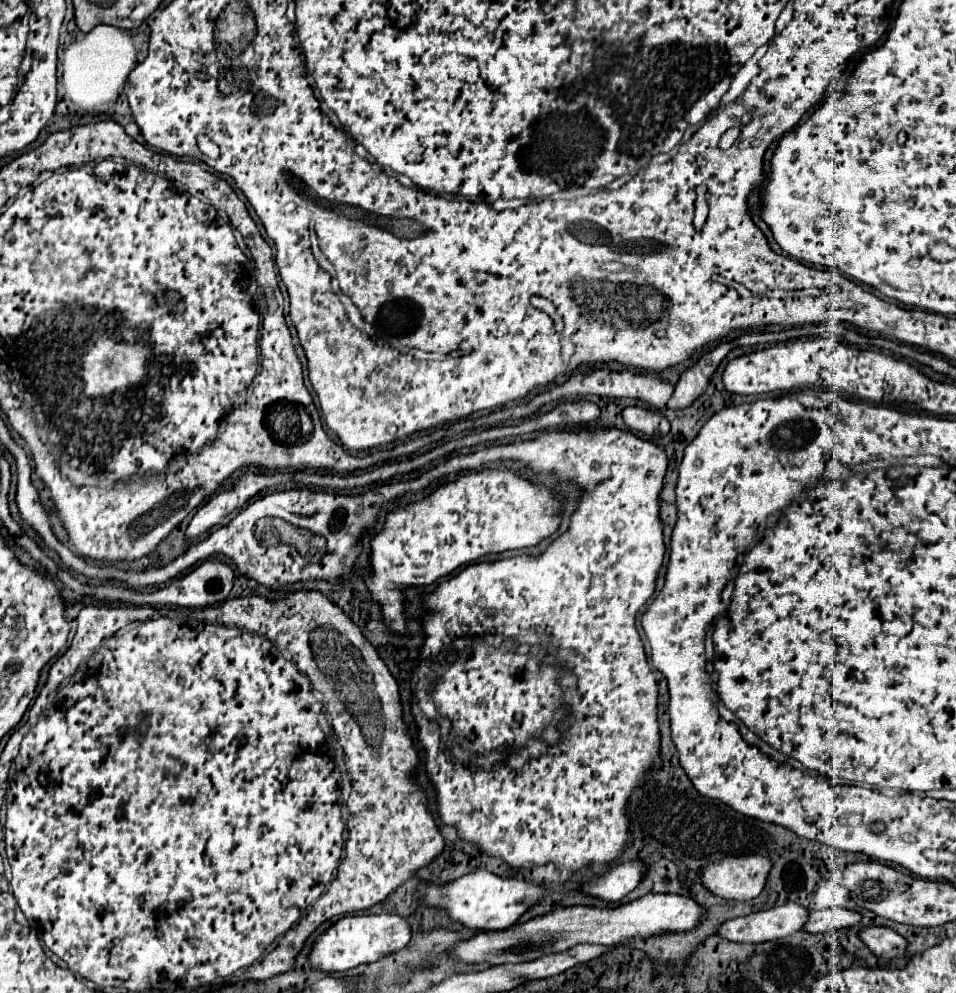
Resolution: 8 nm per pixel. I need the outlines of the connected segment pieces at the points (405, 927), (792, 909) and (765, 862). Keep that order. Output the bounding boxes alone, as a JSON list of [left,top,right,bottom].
[[310,915,410,971],[716,903,808,943],[700,855,772,901]]

